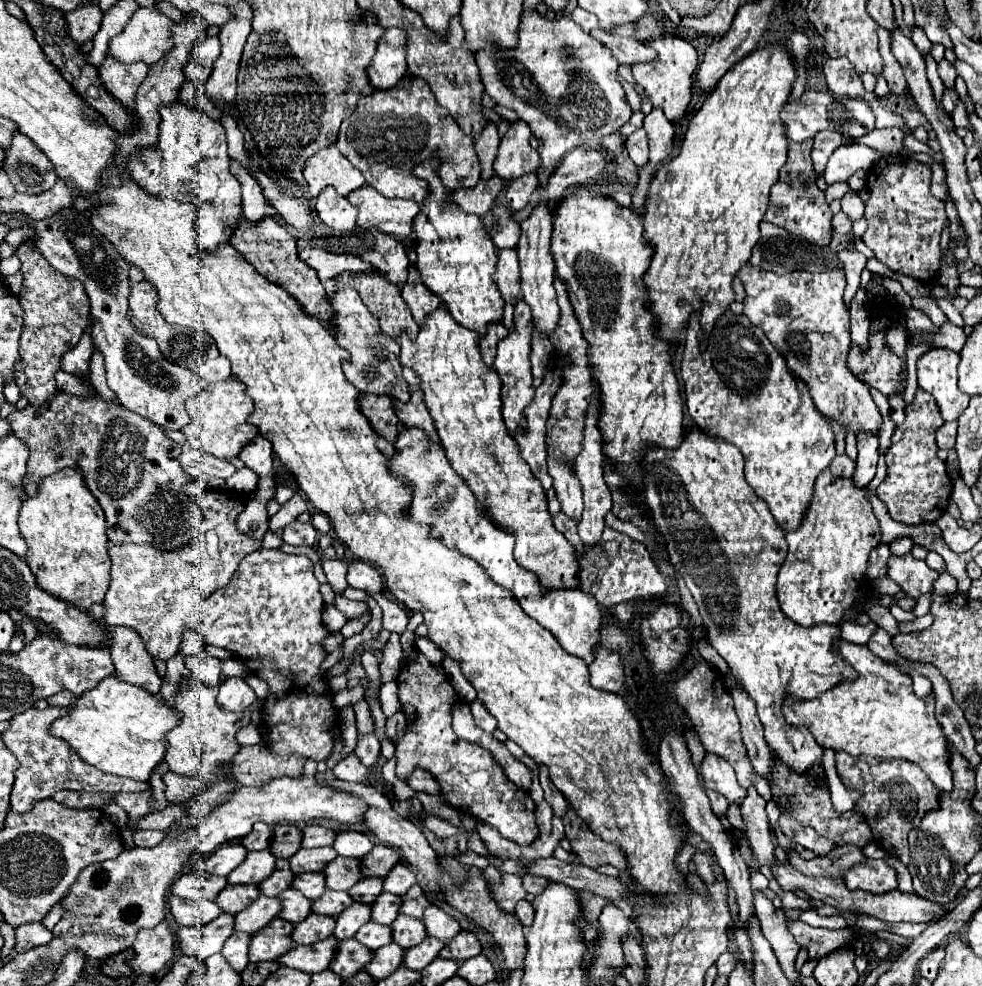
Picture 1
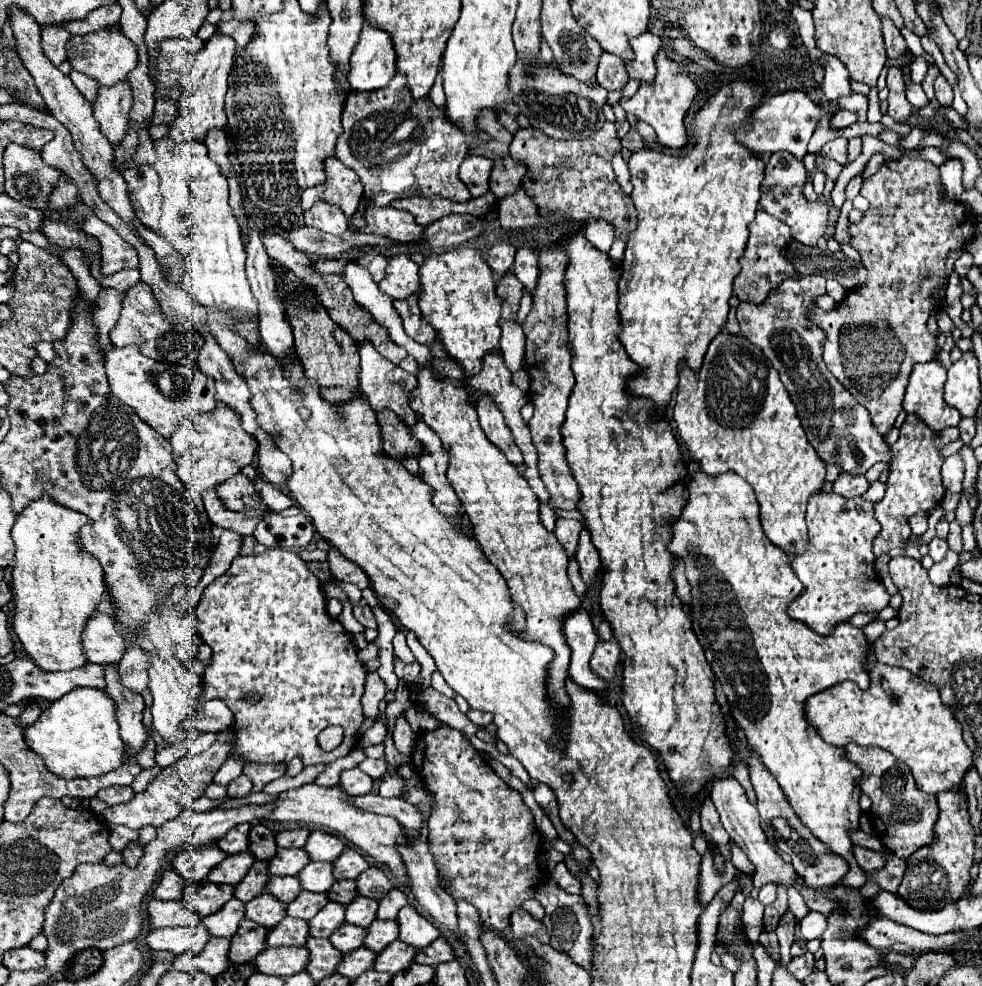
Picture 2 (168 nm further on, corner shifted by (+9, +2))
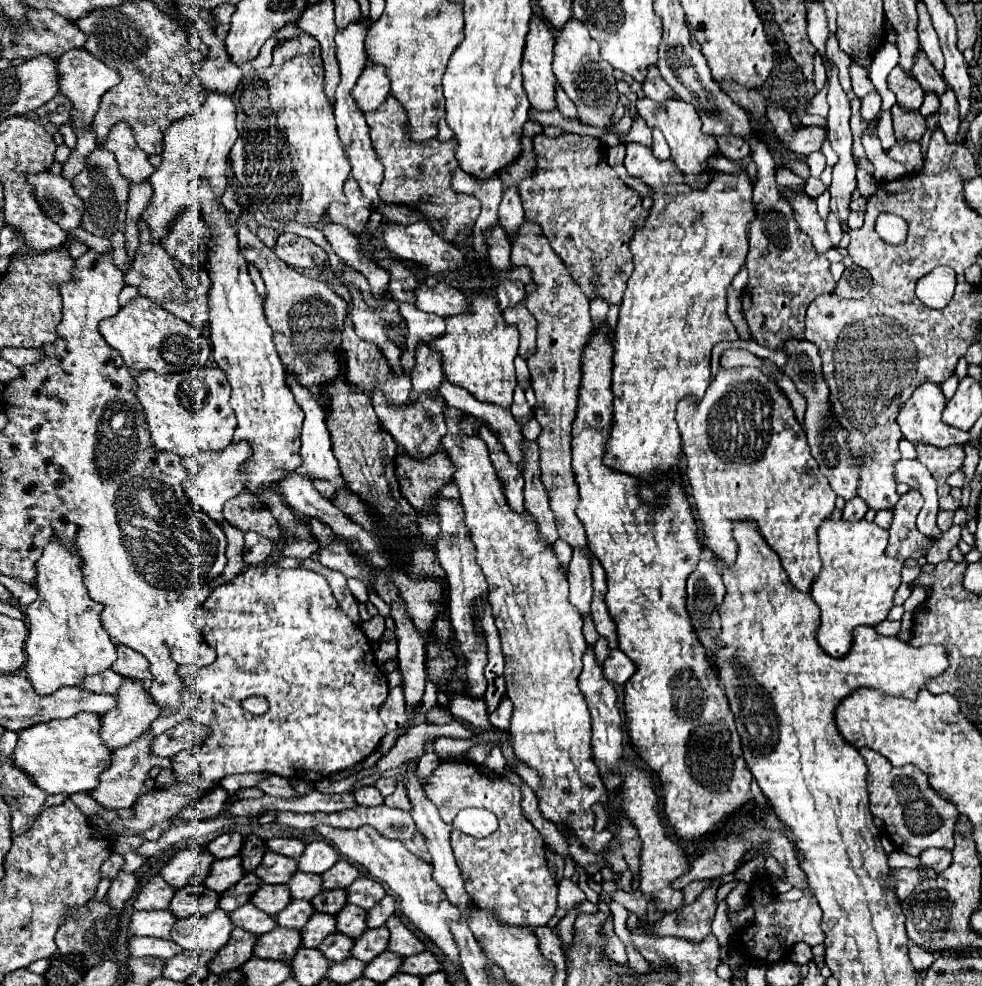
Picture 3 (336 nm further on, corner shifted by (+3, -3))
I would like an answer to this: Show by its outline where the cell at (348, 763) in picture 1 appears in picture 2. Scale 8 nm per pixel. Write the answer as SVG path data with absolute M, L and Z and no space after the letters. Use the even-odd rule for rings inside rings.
M354 767L340 773L340 787L350 795L366 795L372 789L372 779Z

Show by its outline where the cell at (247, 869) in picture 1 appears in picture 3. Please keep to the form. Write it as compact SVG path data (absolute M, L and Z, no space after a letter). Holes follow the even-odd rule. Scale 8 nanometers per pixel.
M234 856L226 860L216 860L216 866L212 866L212 874L208 874L204 882L196 882L196 878L192 878L192 884L206 884L210 890L222 894L224 890L234 886L242 876L244 870L240 866L240 856Z

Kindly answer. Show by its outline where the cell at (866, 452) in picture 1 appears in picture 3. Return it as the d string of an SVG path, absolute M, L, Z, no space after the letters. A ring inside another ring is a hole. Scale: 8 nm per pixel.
M858 496L848 500L846 506L844 506L844 512L842 512L842 518L844 520L852 520L852 522L858 522L860 518L864 518L868 512L868 506L864 504L864 500L860 500Z

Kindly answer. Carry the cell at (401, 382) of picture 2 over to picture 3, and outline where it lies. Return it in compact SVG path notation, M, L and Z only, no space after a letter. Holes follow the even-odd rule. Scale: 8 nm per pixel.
M376 388L372 392L372 406L378 414L378 420L380 420L380 428L386 432L386 434L392 434L394 442L398 444L398 448L404 450L406 456L410 458L416 458L416 460L424 460L424 458L430 458L432 454L436 454L442 444L442 436L446 434L446 412L444 412L444 400L442 400L442 408L440 408L440 400L432 400L432 398L420 398L418 402L410 402L404 410L396 410L392 408L384 394L380 394L380 390Z

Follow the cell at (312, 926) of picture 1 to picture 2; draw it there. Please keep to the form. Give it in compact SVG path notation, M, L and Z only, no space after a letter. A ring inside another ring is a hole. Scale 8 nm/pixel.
M284 917L276 927L270 929L266 943L270 947L282 947L282 945L306 945L310 937L308 921Z

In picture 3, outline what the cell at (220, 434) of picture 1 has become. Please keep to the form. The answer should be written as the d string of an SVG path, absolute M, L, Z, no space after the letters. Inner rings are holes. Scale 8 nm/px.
M244 442L240 444L230 444L228 448L224 448L222 452L206 452L202 458L194 458L194 456L186 456L184 464L186 464L186 480L182 482L184 492L188 494L192 506L196 510L202 510L204 514L208 514L214 522L222 524L224 522L224 514L222 508L224 504L238 496L242 490L242 484L236 482L238 478L238 466L250 456L250 450Z

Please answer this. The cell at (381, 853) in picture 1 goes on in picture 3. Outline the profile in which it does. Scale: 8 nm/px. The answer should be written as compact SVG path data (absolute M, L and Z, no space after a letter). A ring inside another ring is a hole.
M338 860L330 870L326 870L322 874L322 886L326 890L332 890L332 888L348 888L356 878L360 876L360 872L348 864L346 860Z

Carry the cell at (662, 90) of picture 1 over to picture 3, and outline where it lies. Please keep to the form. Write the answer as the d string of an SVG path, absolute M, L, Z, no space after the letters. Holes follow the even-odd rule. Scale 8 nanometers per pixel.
M648 98L638 100L636 108L638 108L640 116L646 120L646 124L650 128L656 126L666 136L666 142L668 142L668 146L672 150L672 162L684 174L684 184L688 184L692 190L694 188L700 190L700 188L708 186L708 182L712 180L712 174L716 172L714 168L708 166L708 160L714 158L714 156L720 156L720 150L718 150L716 138L712 134L702 132L700 118L696 116L696 108L690 102L684 102L684 100L652 102Z

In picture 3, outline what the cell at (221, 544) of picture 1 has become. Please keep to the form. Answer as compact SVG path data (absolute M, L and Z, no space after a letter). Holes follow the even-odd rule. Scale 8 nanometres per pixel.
M126 678L116 696L118 708L110 710L100 720L100 738L110 752L128 746L160 716L160 710L148 700L144 684L138 680Z

